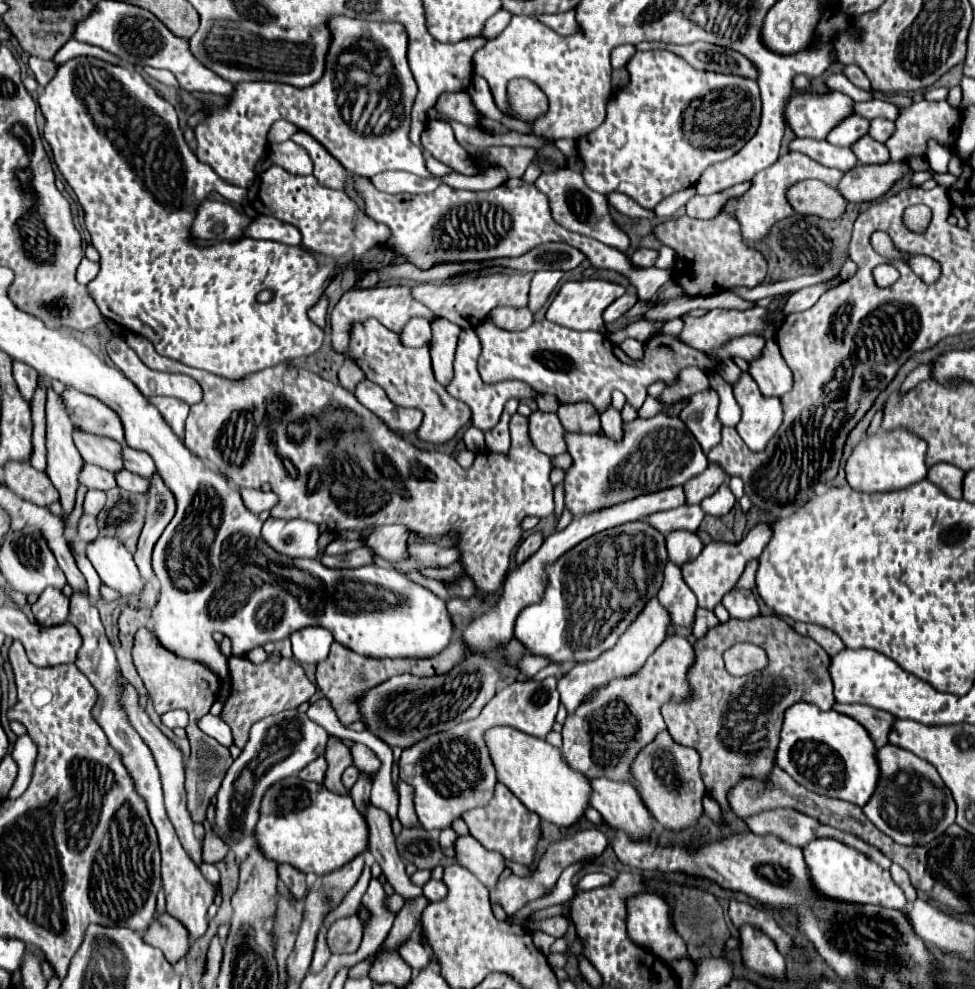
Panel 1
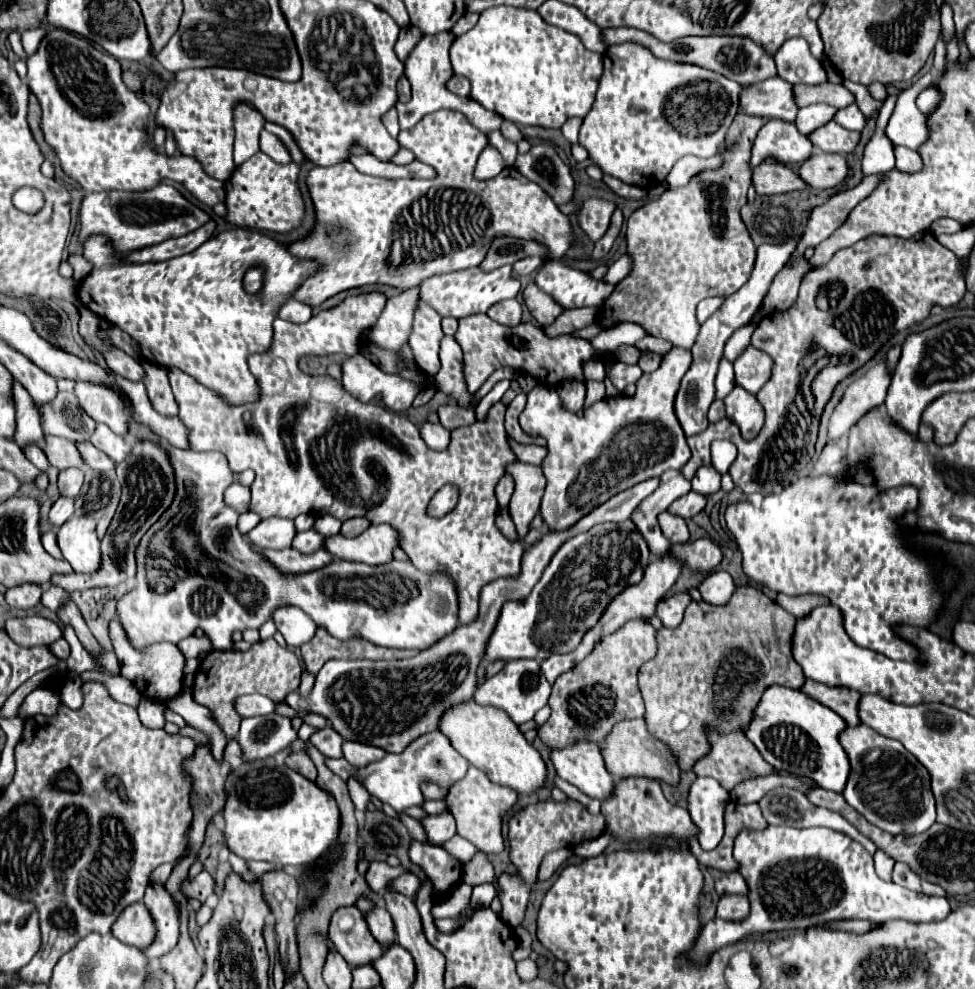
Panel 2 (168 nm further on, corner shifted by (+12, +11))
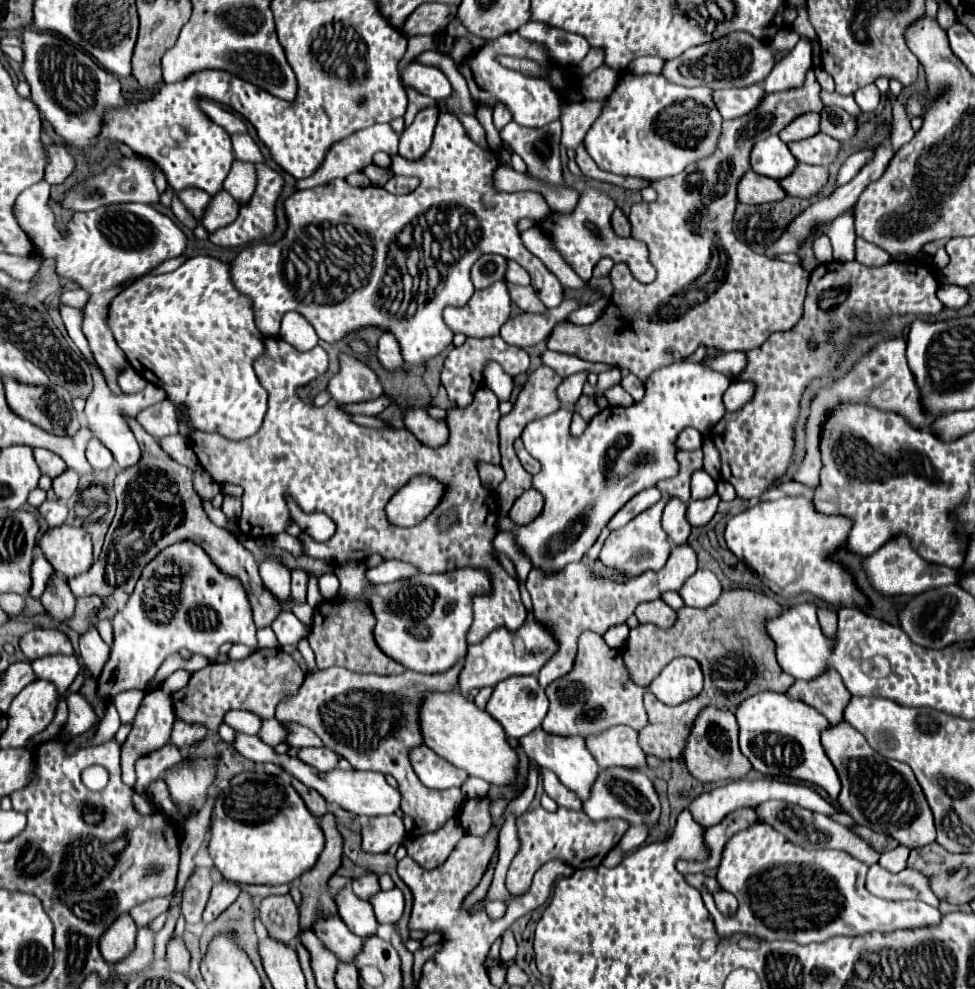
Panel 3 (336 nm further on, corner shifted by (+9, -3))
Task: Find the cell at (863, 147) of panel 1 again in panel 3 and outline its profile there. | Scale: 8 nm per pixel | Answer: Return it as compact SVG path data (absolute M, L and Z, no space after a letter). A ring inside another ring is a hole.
M822 132L802 142L792 142L788 146L798 162L816 164L816 166L830 166L842 150L842 144L838 140L828 138L828 134Z

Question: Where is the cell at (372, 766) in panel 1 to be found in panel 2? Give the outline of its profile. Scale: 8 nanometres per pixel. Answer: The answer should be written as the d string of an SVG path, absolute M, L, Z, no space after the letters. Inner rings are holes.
M329 726L317 730L315 734L311 734L309 742L327 758L339 758L341 756L341 744L343 738L337 732L331 732Z

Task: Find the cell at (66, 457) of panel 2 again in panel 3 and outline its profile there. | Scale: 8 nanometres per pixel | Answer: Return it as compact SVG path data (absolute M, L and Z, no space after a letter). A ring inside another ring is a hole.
M34 448L34 458L36 458L42 474L48 474L50 478L56 478L66 470L66 462L58 454L54 454L50 450Z

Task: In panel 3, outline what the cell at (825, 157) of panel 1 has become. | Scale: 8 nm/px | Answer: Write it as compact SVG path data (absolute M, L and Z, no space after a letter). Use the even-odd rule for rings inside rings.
M768 136L752 148L750 164L756 174L782 180L796 168L796 158L788 150L788 144L780 140L780 136Z

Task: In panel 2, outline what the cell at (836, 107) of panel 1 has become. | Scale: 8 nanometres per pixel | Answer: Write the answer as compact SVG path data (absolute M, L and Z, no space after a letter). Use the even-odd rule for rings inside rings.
M767 78L759 84L743 86L739 94L739 110L755 116L769 116L793 122L797 106L793 102L791 84L781 78Z

